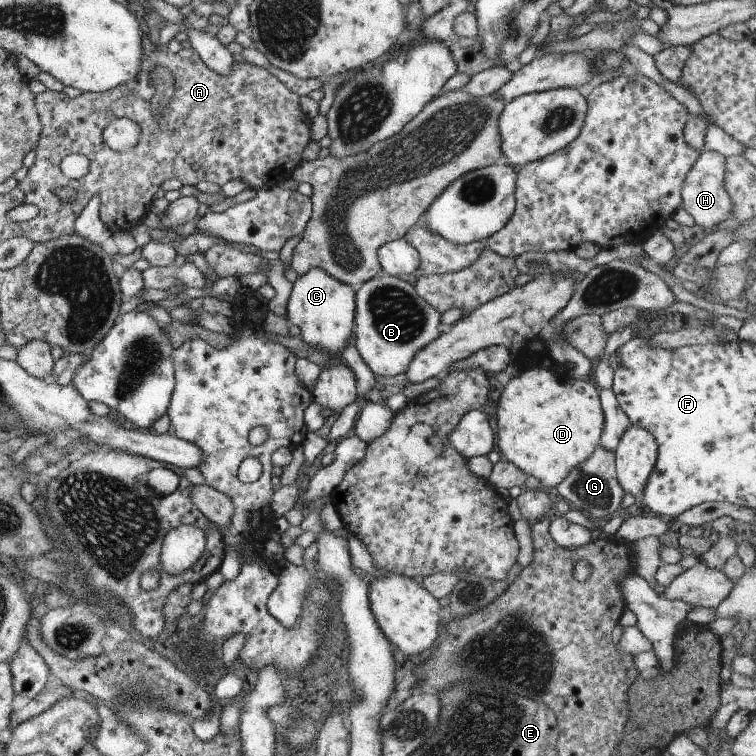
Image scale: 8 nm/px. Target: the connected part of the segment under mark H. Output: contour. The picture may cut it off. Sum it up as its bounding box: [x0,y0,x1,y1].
[681,150,733,228]

